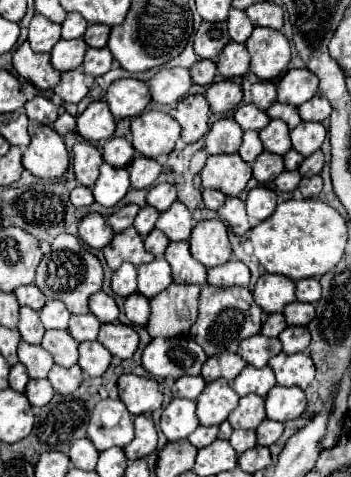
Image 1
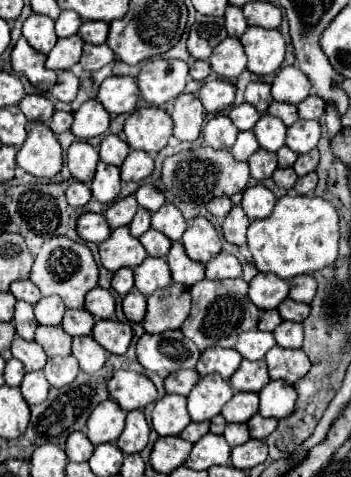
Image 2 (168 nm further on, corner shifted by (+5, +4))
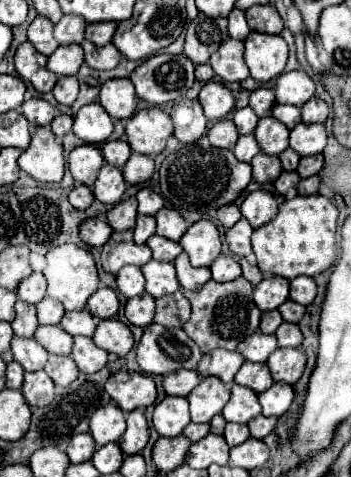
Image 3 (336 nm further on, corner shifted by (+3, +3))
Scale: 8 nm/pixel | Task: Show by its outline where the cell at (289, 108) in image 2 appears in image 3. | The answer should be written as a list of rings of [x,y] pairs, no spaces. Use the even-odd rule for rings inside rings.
[[[275,105],[273,107],[273,117],[279,119],[281,123],[285,123],[289,129],[293,129],[299,121],[301,121],[301,111],[295,105]]]

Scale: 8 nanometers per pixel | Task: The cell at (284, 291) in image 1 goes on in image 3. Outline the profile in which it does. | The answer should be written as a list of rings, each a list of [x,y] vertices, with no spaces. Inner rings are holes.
[[[265,277],[253,293],[253,301],[261,311],[273,311],[289,299],[289,281],[283,277]]]

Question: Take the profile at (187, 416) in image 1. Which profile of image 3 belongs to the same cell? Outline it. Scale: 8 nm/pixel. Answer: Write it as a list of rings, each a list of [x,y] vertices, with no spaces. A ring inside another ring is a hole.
[[[167,395],[153,411],[153,425],[161,437],[177,437],[189,421],[189,403],[185,397]]]

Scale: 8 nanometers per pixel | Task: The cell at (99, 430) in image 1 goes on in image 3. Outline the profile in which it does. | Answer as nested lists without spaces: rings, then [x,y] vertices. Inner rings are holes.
[[[117,405],[99,407],[91,417],[91,435],[97,447],[115,443],[125,431],[125,413]]]

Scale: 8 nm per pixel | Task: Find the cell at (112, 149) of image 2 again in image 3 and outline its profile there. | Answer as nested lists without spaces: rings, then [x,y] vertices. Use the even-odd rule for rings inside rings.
[[[123,139],[107,141],[101,151],[103,151],[105,161],[111,163],[111,165],[115,165],[115,167],[119,167],[119,169],[121,169],[121,167],[127,163],[127,159],[131,157],[131,147],[129,147],[129,143],[123,141]]]

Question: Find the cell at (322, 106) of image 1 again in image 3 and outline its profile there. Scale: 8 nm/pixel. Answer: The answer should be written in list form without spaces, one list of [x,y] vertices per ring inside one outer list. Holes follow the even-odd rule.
[[[313,97],[311,101],[307,101],[303,107],[301,107],[301,117],[305,123],[325,123],[329,115],[329,107],[323,99],[317,99]]]

